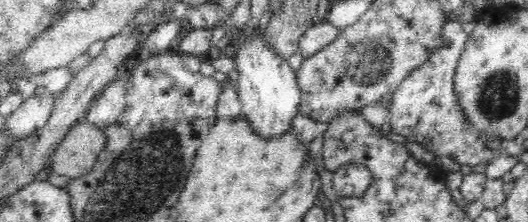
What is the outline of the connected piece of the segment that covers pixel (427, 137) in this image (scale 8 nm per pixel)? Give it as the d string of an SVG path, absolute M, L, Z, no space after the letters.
M446 21L442 25L442 44L414 67L399 83L391 100L389 122L391 132L416 141L431 153L441 157L451 155L461 166L474 166L487 162L498 153L501 138L473 126L464 112L455 87L455 75L468 35L459 21Z

